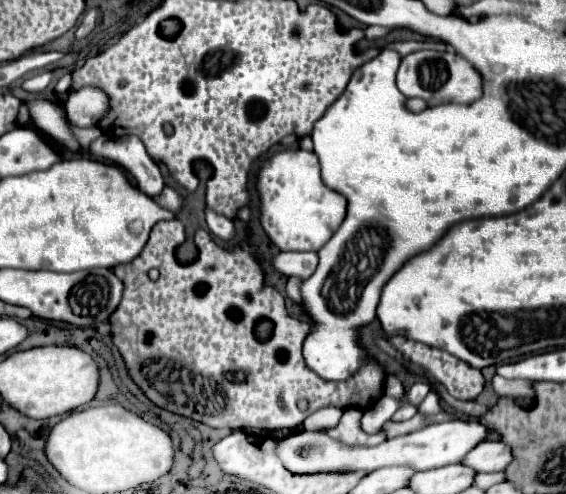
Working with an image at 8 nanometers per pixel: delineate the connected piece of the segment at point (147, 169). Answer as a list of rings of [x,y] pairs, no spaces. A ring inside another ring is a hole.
[[[100,136],[90,144],[90,154],[106,158],[128,170],[138,182],[138,188],[148,196],[156,198],[162,194],[164,178],[160,174],[160,168],[148,156],[138,136],[120,136],[120,138]]]

